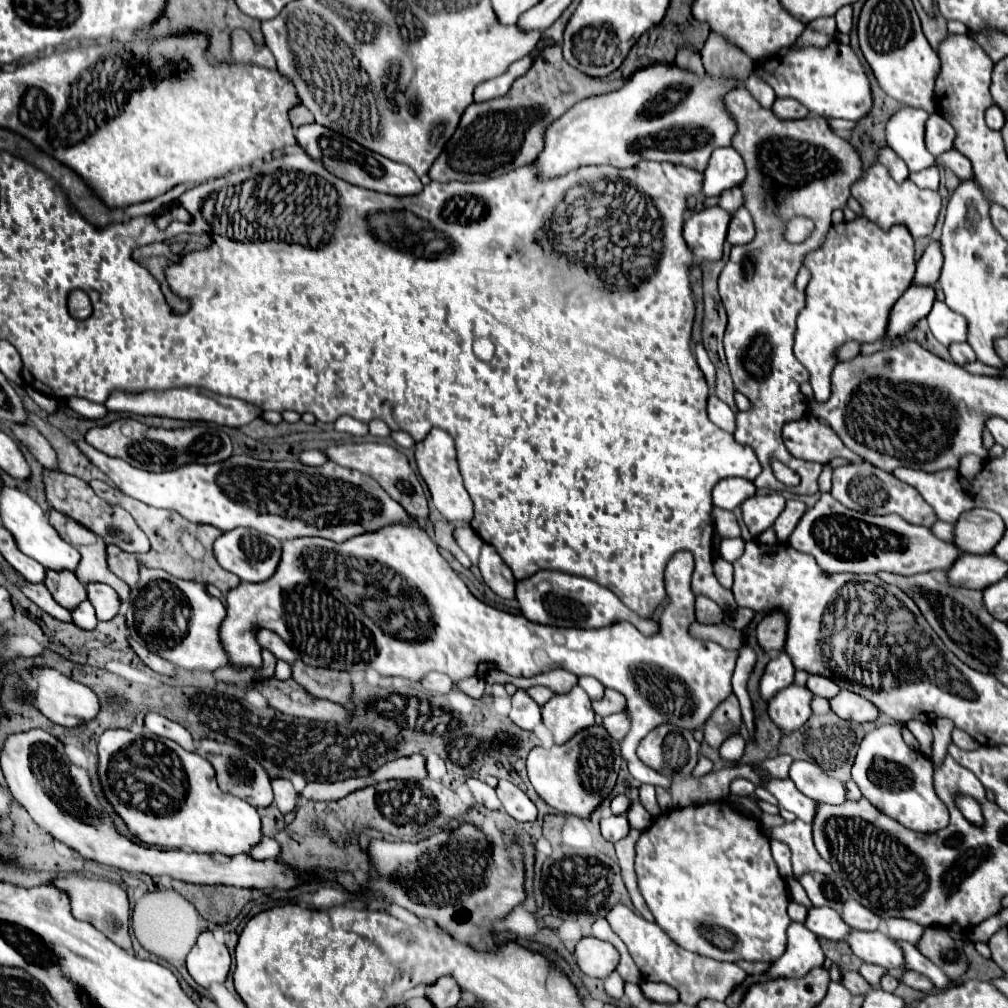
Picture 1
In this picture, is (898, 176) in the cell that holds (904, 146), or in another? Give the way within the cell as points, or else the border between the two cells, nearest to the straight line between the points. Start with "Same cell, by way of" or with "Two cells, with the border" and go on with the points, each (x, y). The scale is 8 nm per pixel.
Two cells, with the border (886, 145), (889, 145), (905, 161), (905, 164), (907, 164), (910, 172)

